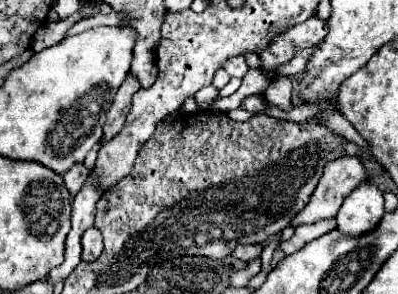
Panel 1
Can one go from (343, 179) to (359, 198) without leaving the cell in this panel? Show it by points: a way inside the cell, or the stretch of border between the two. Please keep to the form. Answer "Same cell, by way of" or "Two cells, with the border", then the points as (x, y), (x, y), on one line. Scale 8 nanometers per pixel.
Two cells, with the border (335, 218), (338, 214), (338, 211), (340, 210), (340, 207), (343, 205), (343, 202), (350, 196), (351, 190), (357, 189), (362, 183), (368, 181)

